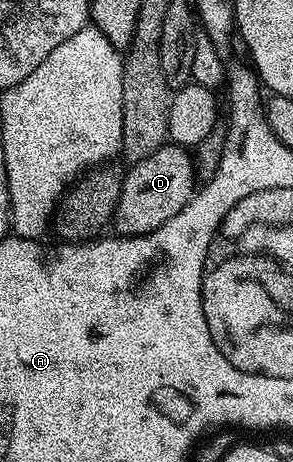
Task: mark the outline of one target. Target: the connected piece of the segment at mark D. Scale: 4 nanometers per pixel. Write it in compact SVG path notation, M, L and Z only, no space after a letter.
M175 145L159 147L150 153L150 157L131 164L127 169L129 171L122 175L120 203L116 207L114 223L115 234L120 237L148 235L166 225L174 213L181 211L191 201L198 183L193 156L185 148Z

